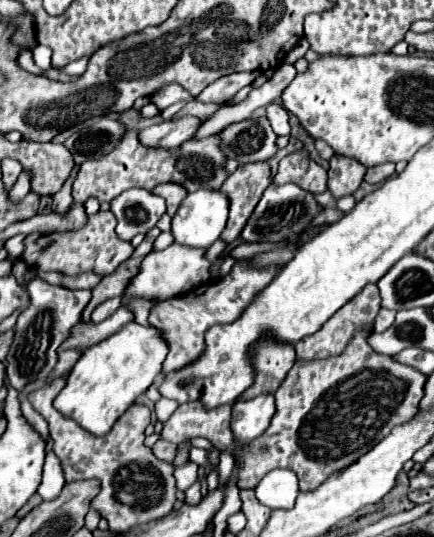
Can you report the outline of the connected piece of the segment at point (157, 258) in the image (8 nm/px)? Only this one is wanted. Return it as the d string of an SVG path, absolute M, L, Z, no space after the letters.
M172 244L166 250L152 252L144 258L138 276L126 288L126 298L144 298L144 300L168 300L174 294L186 294L200 286L202 282L210 280L210 266L212 262L206 260L206 250L202 248L186 248L180 244Z

